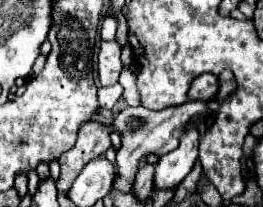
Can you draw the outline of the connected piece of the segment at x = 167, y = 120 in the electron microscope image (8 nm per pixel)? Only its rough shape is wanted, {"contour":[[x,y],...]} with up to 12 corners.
{"contour":[[204,101],[114,115],[122,131],[116,187],[132,187],[140,159],[176,149]]}

